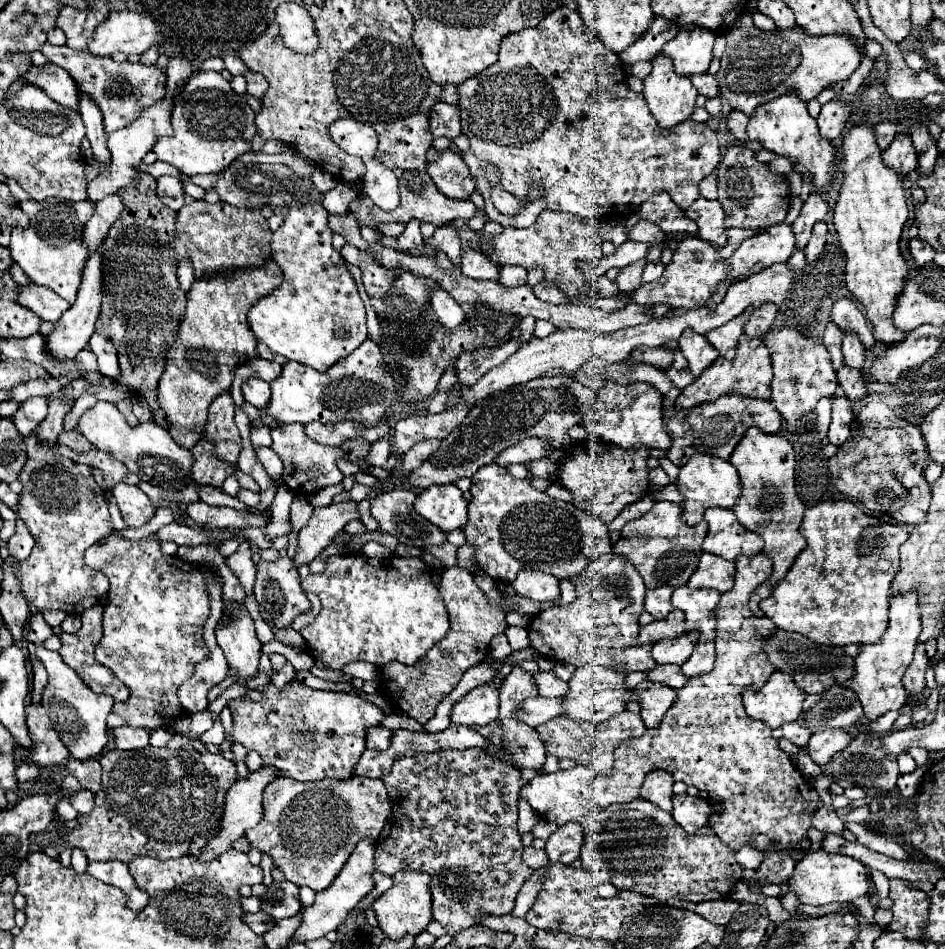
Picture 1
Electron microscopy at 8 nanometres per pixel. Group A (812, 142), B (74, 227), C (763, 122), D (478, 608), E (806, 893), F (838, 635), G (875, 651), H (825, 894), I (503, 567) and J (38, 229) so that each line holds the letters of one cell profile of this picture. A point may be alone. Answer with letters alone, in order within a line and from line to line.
A C
B J
D
E H
F
G
I

